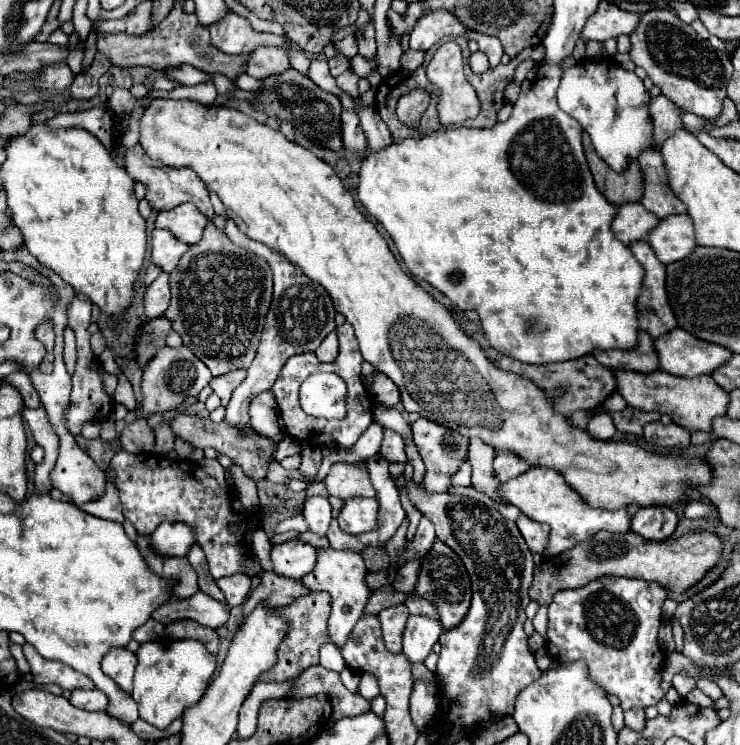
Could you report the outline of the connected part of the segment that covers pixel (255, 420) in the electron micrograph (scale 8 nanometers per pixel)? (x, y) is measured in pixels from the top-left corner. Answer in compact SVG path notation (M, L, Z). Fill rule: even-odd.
M263 391L261 395L257 395L253 399L249 415L251 415L253 429L257 429L261 435L265 435L269 439L283 441L279 411L277 411L277 403L275 403L275 397L271 391Z

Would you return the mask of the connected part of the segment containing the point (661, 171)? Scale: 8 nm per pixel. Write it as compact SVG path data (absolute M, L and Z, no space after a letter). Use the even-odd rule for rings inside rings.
M657 149L643 151L639 157L639 165L645 175L645 195L641 199L641 205L657 217L687 213L685 203L681 203L681 199L671 193L661 153Z

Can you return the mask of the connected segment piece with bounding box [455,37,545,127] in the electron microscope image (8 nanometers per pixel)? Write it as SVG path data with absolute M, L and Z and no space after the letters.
M455 37L457 43L463 47L463 63L465 63L465 75L469 79L469 83L475 87L477 91L477 97L481 101L481 111L477 115L477 119L473 121L465 121L465 127L493 127L495 125L495 119L497 119L497 111L505 105L505 99L503 99L503 91L505 87L513 81L513 73L517 69L517 65L531 57L537 61L537 57L541 57L545 51L543 47L533 47L533 49L525 49L523 53L519 53L517 59L513 59L509 65L499 65L497 69L489 69L485 71L483 75L475 75L471 69L469 69L469 47L467 47L467 41L461 39L461 37Z

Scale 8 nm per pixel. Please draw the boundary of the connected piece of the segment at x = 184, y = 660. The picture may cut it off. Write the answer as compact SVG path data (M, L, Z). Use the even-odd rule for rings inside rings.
M193 639L149 641L143 643L135 655L137 667L133 699L139 705L139 717L157 729L169 727L187 707L201 699L217 667L215 657L205 649L205 645Z

